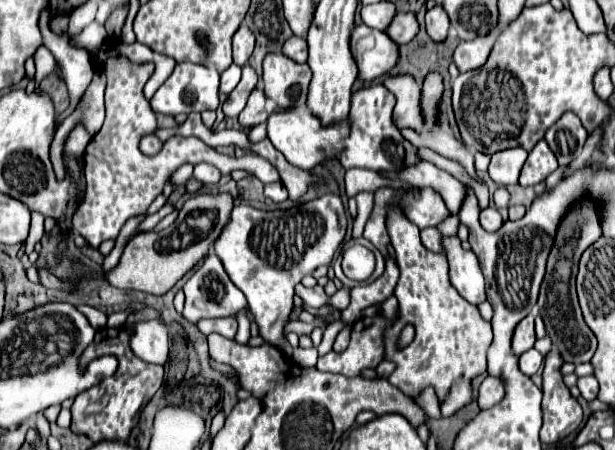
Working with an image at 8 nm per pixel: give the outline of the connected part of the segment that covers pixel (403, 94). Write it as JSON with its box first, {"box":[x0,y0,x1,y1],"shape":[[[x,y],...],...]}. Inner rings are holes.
{"box":[384,75,422,131],"shape":[[[394,75],[386,77],[384,87],[394,93],[396,107],[394,107],[394,123],[398,127],[412,127],[416,131],[422,129],[422,117],[418,113],[418,97],[420,85],[414,81],[412,75]]]}

